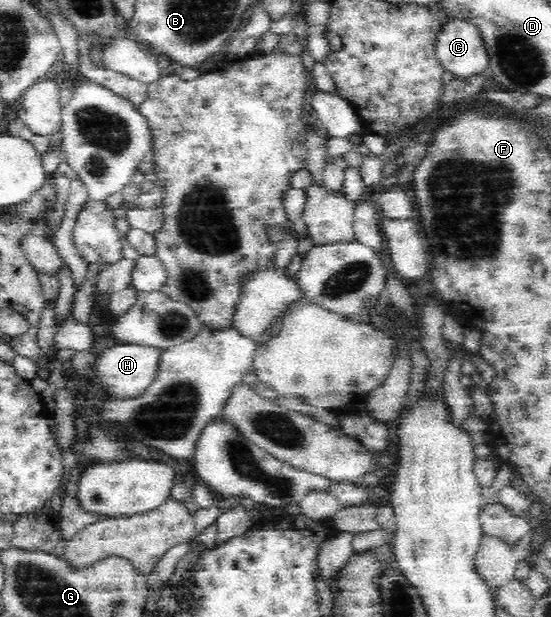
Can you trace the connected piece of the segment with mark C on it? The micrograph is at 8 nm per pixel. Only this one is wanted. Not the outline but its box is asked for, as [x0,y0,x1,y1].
[434,17,489,78]

